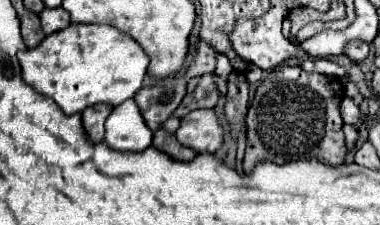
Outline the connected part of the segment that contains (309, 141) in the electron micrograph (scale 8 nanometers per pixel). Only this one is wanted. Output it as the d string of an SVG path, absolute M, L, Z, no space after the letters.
M299 66L273 70L257 86L257 94L247 112L247 150L243 168L253 170L259 160L283 164L289 160L317 158L331 166L345 162L347 146L343 136L343 120L339 104L345 96L345 86L339 78L325 74L309 74Z

